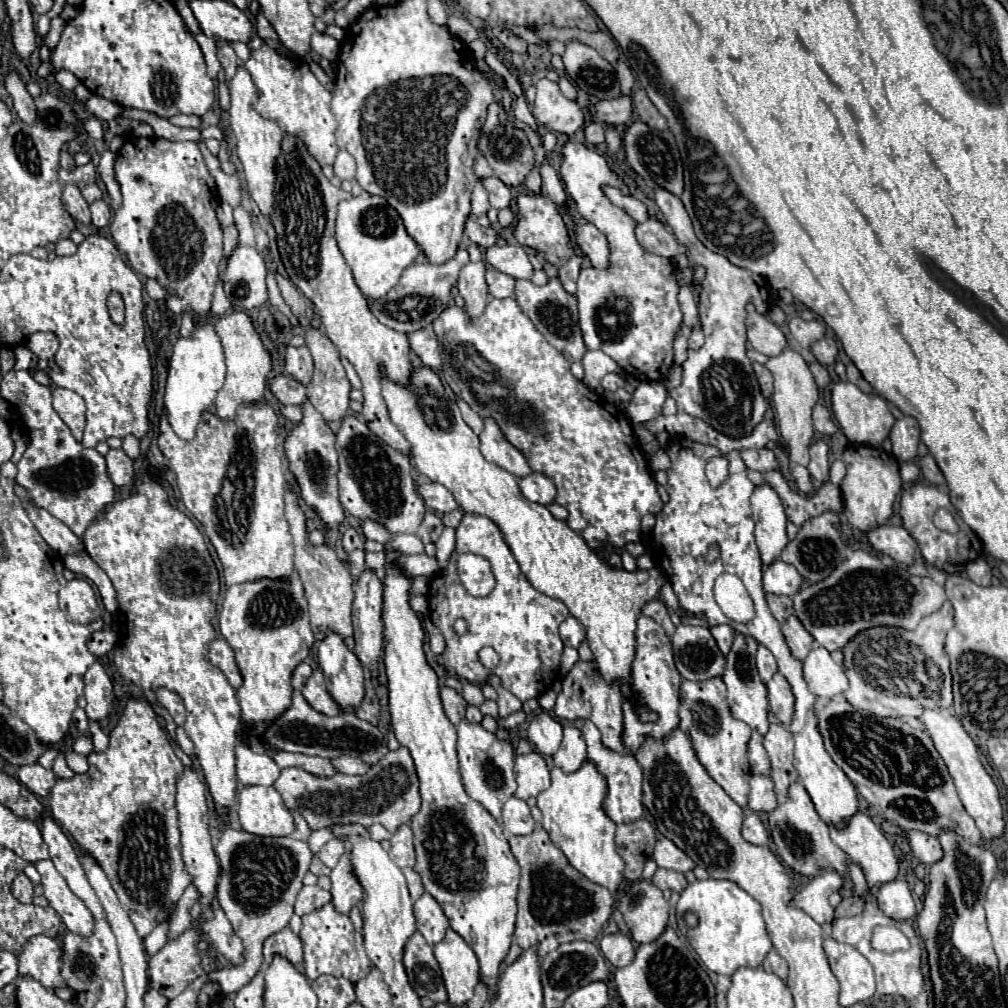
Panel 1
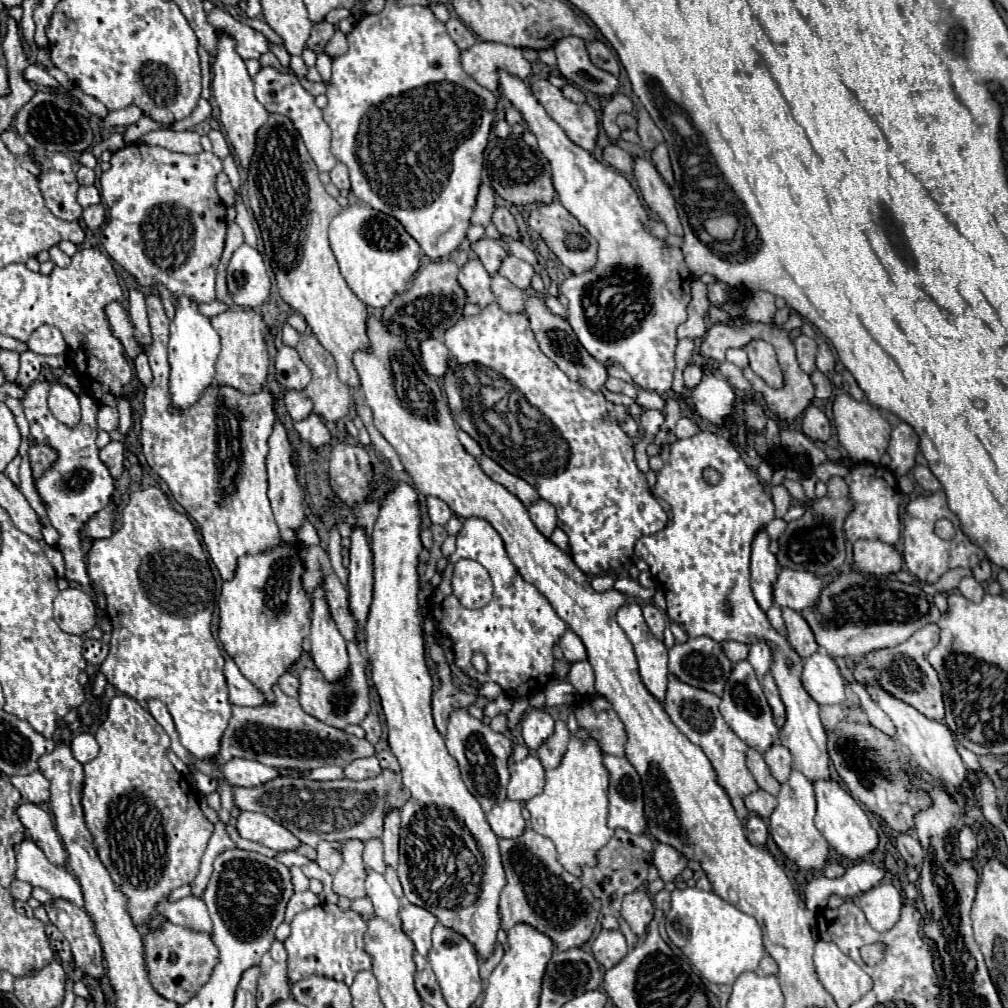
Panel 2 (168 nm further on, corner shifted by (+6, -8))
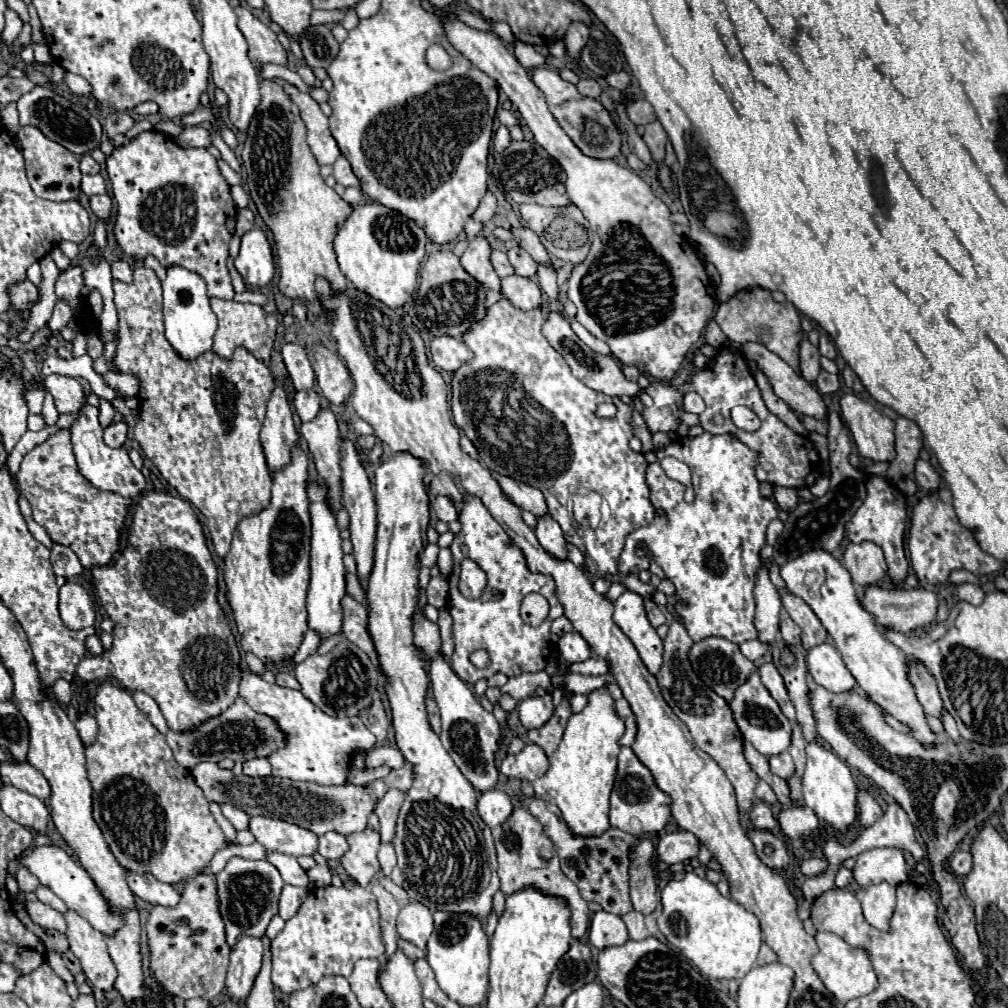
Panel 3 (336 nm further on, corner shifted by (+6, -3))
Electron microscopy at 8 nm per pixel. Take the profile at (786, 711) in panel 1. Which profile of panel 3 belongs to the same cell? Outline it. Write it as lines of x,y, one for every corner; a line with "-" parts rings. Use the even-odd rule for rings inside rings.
770,661
762,663
762,665
758,667
758,675
760,675
762,685
770,691
770,695
772,695
772,697
776,699
776,703
780,705
782,713
784,713
790,721
794,721
794,719
796,719
796,709
794,709
794,705
792,705
792,701
790,701
790,695
788,695
788,689
786,689
786,685
784,685
784,679
782,679
782,675
778,673
778,669
774,667
774,663
770,663

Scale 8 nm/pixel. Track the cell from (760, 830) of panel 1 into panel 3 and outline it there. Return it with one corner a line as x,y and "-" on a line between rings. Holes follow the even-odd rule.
758,801
752,811
750,811
750,821
756,829
774,829
776,825
776,819
774,819
774,813
770,809
770,805

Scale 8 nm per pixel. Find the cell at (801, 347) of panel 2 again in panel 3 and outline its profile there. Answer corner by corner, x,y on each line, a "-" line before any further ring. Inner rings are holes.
808,339
800,343
800,373
806,381
816,381
820,373
820,353
818,347
814,347

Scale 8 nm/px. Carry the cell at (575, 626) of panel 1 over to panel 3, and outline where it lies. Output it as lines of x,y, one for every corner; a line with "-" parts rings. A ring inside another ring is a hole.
578,631
564,633
558,641
558,651
568,663
580,663
592,657
590,645
584,641
584,637

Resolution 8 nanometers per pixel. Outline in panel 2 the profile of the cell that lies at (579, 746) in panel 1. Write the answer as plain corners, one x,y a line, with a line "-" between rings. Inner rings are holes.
556,722
554,734
538,750
538,758
540,758
540,762
542,762
542,766
546,770
552,770
552,768
560,766
560,762
562,762
562,758
566,754
568,740
570,740
570,732
568,732
566,722

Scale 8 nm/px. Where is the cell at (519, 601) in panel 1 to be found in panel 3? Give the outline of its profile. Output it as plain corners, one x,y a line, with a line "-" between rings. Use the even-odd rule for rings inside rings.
470,497
464,501
460,511
462,529
454,537
450,549
454,555
454,571
448,577
450,581
450,601
448,611
454,619
452,637
454,637
454,655
450,657
450,667
456,675
466,683
476,683
482,677
492,677
494,673
504,673
508,677
520,675
524,671
542,671
550,657
550,623
564,615
562,603
556,597
556,583
550,575
532,573
528,569
524,553
514,545
514,541
506,535
500,523
490,515
490,511
482,505
478,497
-
468,557
480,565
486,573
486,593
478,599
466,599
458,591
458,573
462,559
-
528,593
540,593
550,603
550,617
540,627
530,627
520,617
520,603
-
484,649
490,657
486,669
478,669
470,663
470,653

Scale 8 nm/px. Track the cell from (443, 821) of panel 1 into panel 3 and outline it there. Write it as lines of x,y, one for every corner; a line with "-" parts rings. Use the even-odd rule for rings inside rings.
398,451
394,453
390,459
386,459
378,469
376,469
376,477
374,477
374,495
376,495
376,507
378,507
378,531
376,531
376,553
374,553
374,569
370,573
370,579
368,579
368,599
370,599
370,613
368,613
368,631
374,639
374,645
376,645
376,651
378,651
378,659
380,659
380,665
382,665
382,671
384,675
388,677
388,687
386,687
386,693
388,693
388,701
390,701
390,707
392,707
392,723
394,723
394,731
396,731
396,743
398,743
398,749
404,753
406,761
410,761
414,765
414,783
410,787
410,791
406,793
406,799
404,799
404,805
400,809
400,817
398,817
398,827
396,827
396,835
392,839
392,845
396,849
396,855
398,855
398,867
402,871
402,877
404,877
404,889
408,893
410,899
426,905
430,911
436,911
436,909
444,909
444,911
450,911
450,913
476,913
476,917
484,919
490,911
492,911
492,895
498,891
500,887
500,879
498,879
498,863
496,863
496,851
494,851
494,841
492,841
492,835
490,835
490,829
488,825
484,825
484,821
480,821
480,815
476,813
476,791
474,787
470,785
470,781
460,773
460,769
454,765
452,757
448,755
448,751
442,747
438,735
430,729
430,723
428,723
428,715
426,715
426,707
424,707
424,697
426,697
426,691
428,691
428,675
424,671
424,659
420,657
420,651
414,647
412,643
412,615
416,613
418,609
418,593
420,593
420,585
418,585
418,571
420,571
420,561
418,561
418,555
420,551
424,549
426,545
426,529
428,529
428,523
430,523
430,497
428,497
428,491
424,487
424,477
426,473
426,463
418,457
414,457
412,453
408,451

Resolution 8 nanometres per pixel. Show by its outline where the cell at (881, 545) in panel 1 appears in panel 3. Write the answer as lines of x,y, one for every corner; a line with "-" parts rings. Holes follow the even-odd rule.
850,543
844,551
844,567
850,571
852,581
860,587
870,587
886,575
884,553
876,543

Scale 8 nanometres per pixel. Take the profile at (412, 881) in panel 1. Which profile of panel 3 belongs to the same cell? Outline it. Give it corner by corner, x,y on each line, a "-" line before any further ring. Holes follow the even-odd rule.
382,843
380,853
378,853
378,859
380,859
382,873
384,873
384,875
390,875
392,869
396,867
396,853
394,853
394,847
392,847
390,843

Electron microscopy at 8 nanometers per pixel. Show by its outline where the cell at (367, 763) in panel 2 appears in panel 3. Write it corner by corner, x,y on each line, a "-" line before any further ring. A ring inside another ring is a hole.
378,745
378,747
370,749
368,757
366,757
368,769
380,767
380,765
388,765
390,769
400,769
402,763
404,763
404,757
402,757
400,749
394,749
394,747
388,747
388,745

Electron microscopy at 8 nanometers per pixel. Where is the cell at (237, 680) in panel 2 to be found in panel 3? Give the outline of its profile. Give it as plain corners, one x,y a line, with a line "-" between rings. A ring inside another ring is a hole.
244,671
240,695
256,713
274,719
278,729
284,733
284,747
268,755
272,773
278,777
310,781
318,785
344,785
354,753
358,749
370,751
376,745
376,737
366,729
360,717
330,717
300,691
266,683
250,671

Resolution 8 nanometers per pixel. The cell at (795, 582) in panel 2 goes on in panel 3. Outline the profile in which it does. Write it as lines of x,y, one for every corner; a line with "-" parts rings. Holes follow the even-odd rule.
812,549
808,553
802,553
800,557
788,561
780,573
782,573
782,579
786,581
788,591
802,597
812,607
812,611
816,613
820,623
826,627
826,631
834,639
834,645
838,647
846,667
854,675
856,683
866,691
866,695
876,705
880,705
886,713
890,713
892,717
896,717
898,721
906,723
906,725
910,725
912,735
920,743
934,745
938,741
938,735
934,735
928,729
924,709
914,695
912,683
908,681
908,671
906,671
908,657
902,649
898,649
884,637
884,633
876,625
874,617
862,607
862,603
854,591
848,569
832,553
828,553
824,549

